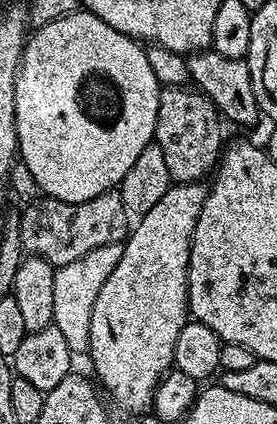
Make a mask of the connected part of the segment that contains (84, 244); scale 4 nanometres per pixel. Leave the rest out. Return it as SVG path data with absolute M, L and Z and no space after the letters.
M120 190L105 191L91 201L68 203L48 197L40 197L20 208L19 237L21 246L30 255L37 255L54 269L86 257L87 253L103 245L120 243L131 230L131 216L121 200Z

